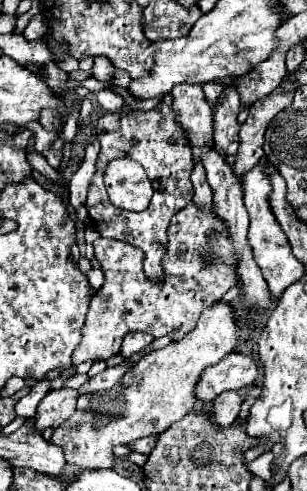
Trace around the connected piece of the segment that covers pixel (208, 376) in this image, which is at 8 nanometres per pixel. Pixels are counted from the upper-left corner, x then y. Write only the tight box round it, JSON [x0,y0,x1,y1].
[195,353,259,401]

